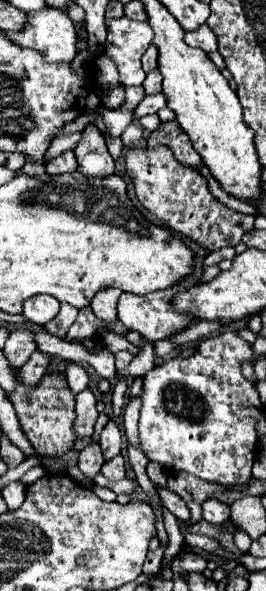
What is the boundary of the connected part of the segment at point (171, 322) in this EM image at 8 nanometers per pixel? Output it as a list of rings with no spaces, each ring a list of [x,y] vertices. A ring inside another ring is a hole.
[[[178,285],[148,295],[122,293],[118,301],[118,319],[126,329],[138,331],[148,341],[160,341],[190,325],[188,317],[172,309],[172,295]]]

